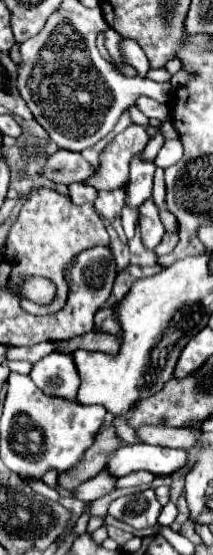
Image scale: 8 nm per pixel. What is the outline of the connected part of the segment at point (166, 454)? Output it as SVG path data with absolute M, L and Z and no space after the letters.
M121 445L109 455L107 473L113 477L125 477L133 471L151 471L157 477L173 475L187 463L183 449L153 447L153 445Z

